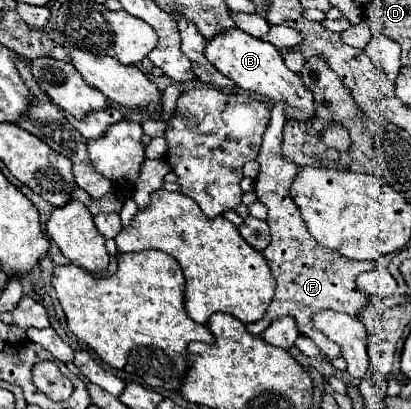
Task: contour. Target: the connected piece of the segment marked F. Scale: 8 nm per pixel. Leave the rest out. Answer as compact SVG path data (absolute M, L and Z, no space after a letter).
M274 103L272 115L270 115L270 127L264 133L264 143L262 143L262 149L258 153L258 159L256 159L260 163L260 173L256 177L254 193L256 193L258 201L262 201L268 207L268 219L266 221L270 225L272 241L262 253L270 261L270 269L272 269L272 275L274 275L278 285L276 285L276 295L274 295L266 315L260 321L250 323L248 331L254 335L260 335L274 319L284 317L284 315L292 315L298 323L298 331L302 335L310 337L318 345L320 357L326 361L332 361L336 357L342 357L342 353L340 353L342 349L338 345L334 345L332 341L328 341L322 333L318 333L312 327L310 319L320 309L342 311L342 313L358 317L360 311L370 301L370 297L364 295L364 291L360 287L356 287L356 277L358 277L358 273L374 269L376 263L374 261L346 259L346 257L338 255L338 251L330 251L330 249L322 247L306 231L306 225L302 223L302 215L298 211L298 205L294 203L294 199L290 199L290 183L294 183L294 179L298 177L298 171L304 165L290 163L288 159L282 159L284 123L286 123L286 103Z

